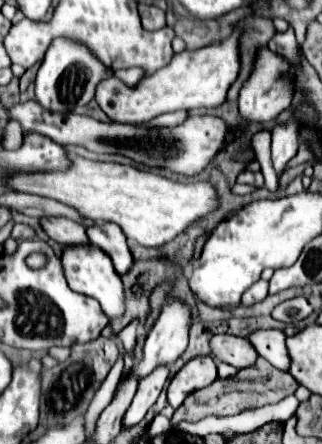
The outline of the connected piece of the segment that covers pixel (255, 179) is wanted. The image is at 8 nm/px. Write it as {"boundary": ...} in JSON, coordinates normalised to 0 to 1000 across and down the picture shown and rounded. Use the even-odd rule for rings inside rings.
{"boundary":[[[752,387],[733,405],[739,414],[776,414],[776,419],[795,419],[795,423],[814,423],[820,419],[820,396],[807,392],[783,392],[783,387]]]}

